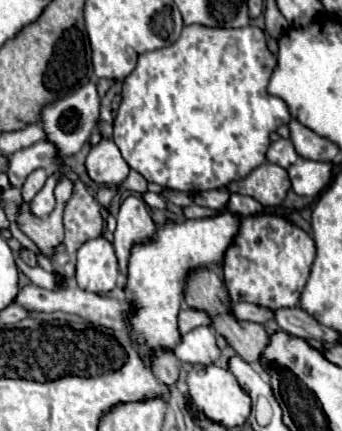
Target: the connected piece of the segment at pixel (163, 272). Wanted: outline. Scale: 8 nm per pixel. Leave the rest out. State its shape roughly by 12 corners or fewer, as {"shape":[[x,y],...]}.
{"shape":[[239,216],[167,222],[131,250],[133,340],[175,348],[185,276],[221,264]]}

